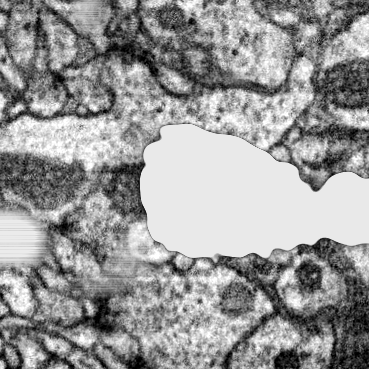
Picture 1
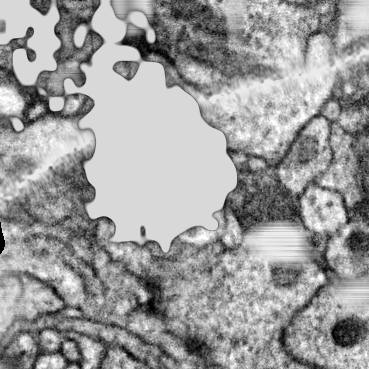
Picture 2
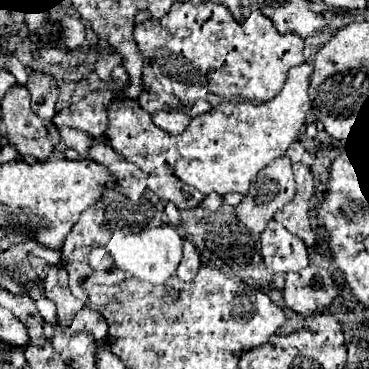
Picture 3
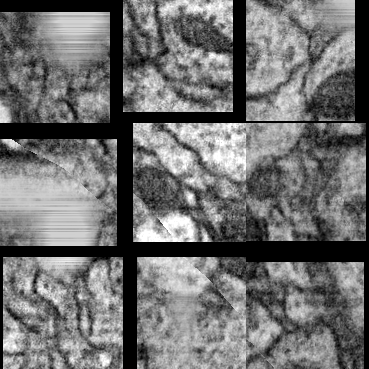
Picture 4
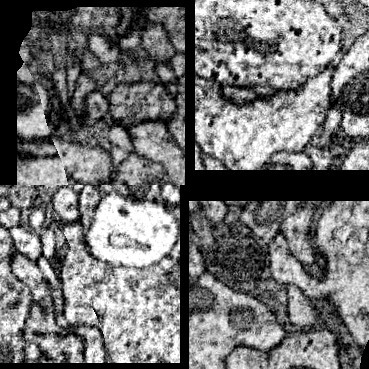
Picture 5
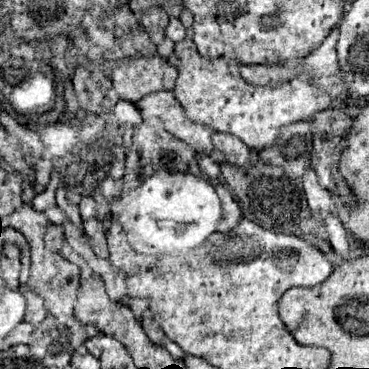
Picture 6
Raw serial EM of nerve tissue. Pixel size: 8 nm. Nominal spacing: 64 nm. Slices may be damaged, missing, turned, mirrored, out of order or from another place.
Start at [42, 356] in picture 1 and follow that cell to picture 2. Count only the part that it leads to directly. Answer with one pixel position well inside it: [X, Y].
[92, 351]

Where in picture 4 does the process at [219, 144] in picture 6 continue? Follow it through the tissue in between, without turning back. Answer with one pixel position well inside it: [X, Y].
[228, 191]

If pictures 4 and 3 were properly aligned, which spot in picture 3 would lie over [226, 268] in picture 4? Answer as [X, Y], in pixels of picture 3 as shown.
[204, 263]

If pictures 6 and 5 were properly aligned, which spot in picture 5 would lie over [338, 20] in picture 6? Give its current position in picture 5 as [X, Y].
[336, 58]

